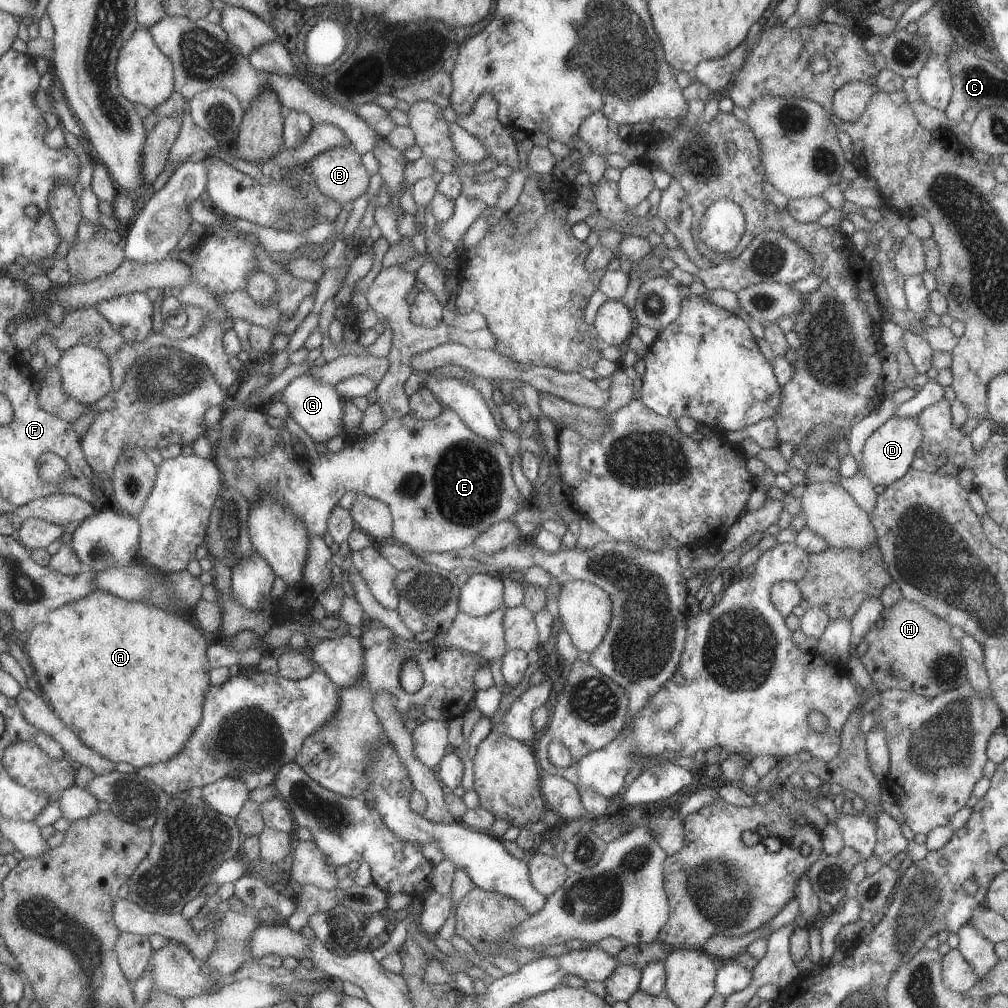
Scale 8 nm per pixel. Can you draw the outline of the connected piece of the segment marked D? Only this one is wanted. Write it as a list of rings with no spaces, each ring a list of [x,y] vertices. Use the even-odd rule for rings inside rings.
[[[892,417],[867,436],[863,448],[861,448],[859,474],[863,474],[863,478],[867,478],[867,481],[875,488],[882,489],[890,486],[910,468],[911,462],[915,458],[915,450],[920,447],[921,438],[921,430],[915,422],[915,417]]]

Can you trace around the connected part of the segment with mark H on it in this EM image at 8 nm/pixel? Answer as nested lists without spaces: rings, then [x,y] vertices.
[[[905,598],[883,608],[862,641],[867,644],[867,651],[859,660],[879,693],[889,688],[933,698],[959,688],[966,681],[959,641],[951,636],[950,625]]]

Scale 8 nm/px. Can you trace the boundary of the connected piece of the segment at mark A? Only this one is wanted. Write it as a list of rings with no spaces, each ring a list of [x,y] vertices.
[[[97,589],[91,592],[89,596],[77,600],[77,602],[53,610],[49,614],[49,620],[45,624],[37,626],[29,634],[26,649],[29,654],[28,659],[35,670],[35,678],[39,687],[43,691],[45,699],[61,718],[62,722],[65,722],[89,748],[97,750],[103,758],[111,760],[113,764],[122,763],[130,765],[134,770],[137,770],[142,767],[167,762],[175,754],[179,754],[179,750],[183,750],[183,744],[189,742],[191,732],[199,724],[203,698],[205,698],[205,692],[207,692],[207,688],[210,686],[208,674],[210,668],[206,658],[208,641],[208,638],[203,636],[199,630],[195,630],[191,624],[182,620],[171,611],[163,610],[163,608],[158,608],[142,601],[127,602],[114,596],[111,592]]]

